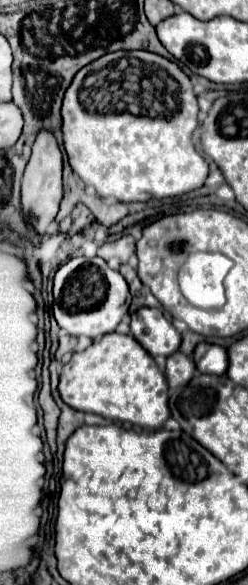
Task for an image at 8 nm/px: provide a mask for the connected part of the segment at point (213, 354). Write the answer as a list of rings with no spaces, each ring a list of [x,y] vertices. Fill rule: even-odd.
[[[200,343],[194,349],[194,363],[200,373],[224,375],[228,369],[228,355],[226,349],[212,343]]]

